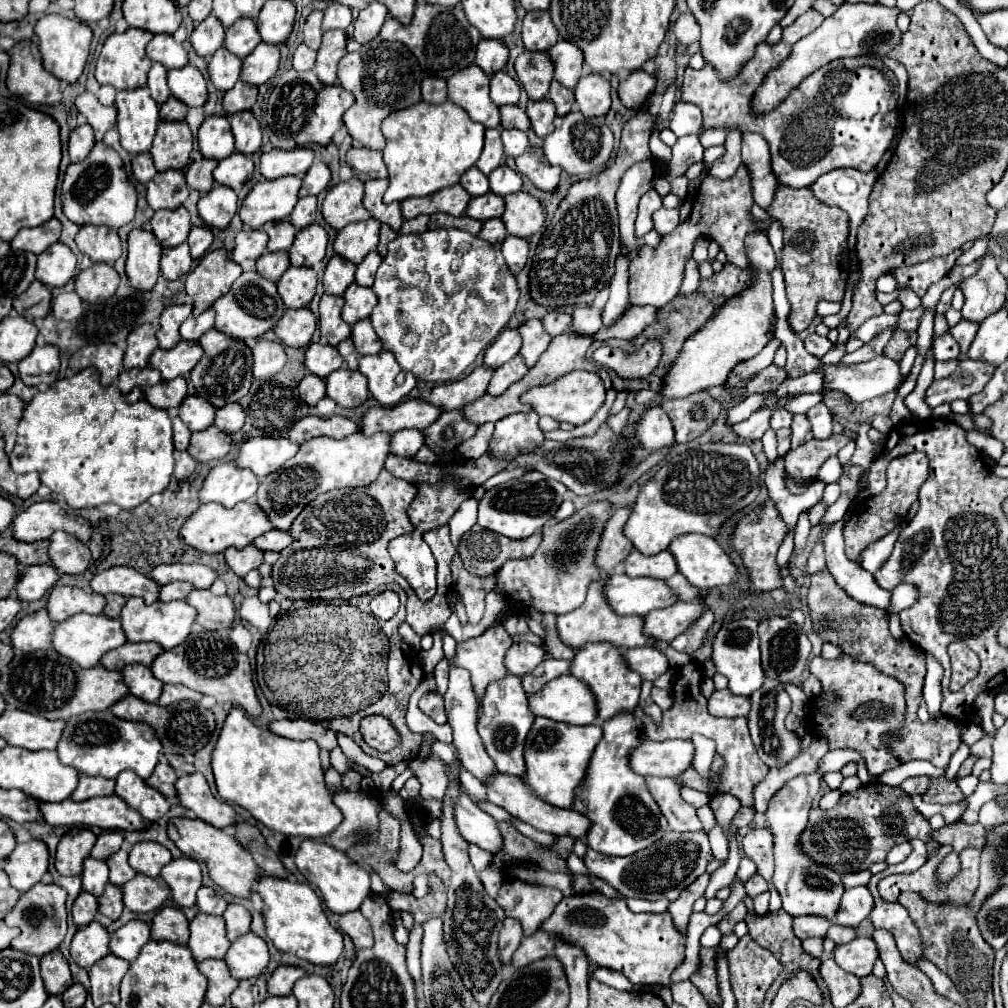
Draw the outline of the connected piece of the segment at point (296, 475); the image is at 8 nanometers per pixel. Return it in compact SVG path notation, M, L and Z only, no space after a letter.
M353 434L343 440L333 438L313 438L301 446L297 456L293 456L285 466L269 478L265 478L257 490L257 504L265 508L269 514L269 520L279 530L289 530L293 520L299 516L299 512L315 500L319 494L335 490L335 488L357 488L367 486L373 482L379 472L383 470L385 458L391 452L391 436L389 434L375 434L375 436L363 436Z

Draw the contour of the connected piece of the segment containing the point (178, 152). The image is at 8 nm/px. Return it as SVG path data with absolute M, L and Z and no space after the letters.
M161 122L149 154L153 156L155 168L165 172L183 170L189 164L191 150L193 136L187 122Z

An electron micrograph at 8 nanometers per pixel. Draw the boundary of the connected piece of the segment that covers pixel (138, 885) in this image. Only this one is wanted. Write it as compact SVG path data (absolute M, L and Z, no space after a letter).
M137 874L133 880L123 884L121 890L123 890L123 904L135 914L155 912L169 898L169 886L161 876L149 878Z

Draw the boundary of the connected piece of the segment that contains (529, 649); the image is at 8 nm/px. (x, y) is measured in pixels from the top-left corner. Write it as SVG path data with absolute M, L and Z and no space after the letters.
M519 642L507 650L505 666L511 674L525 676L543 662L543 656L545 656L545 650L541 646L533 646L529 642Z

